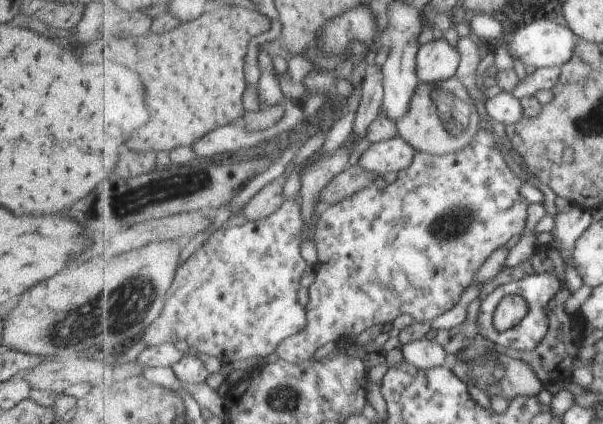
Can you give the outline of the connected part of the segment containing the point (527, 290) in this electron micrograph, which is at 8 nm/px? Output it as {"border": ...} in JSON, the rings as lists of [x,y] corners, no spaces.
{"border":[[[534,274],[525,277],[522,282],[522,296],[529,307],[546,309],[564,287],[564,282],[554,274]]]}

